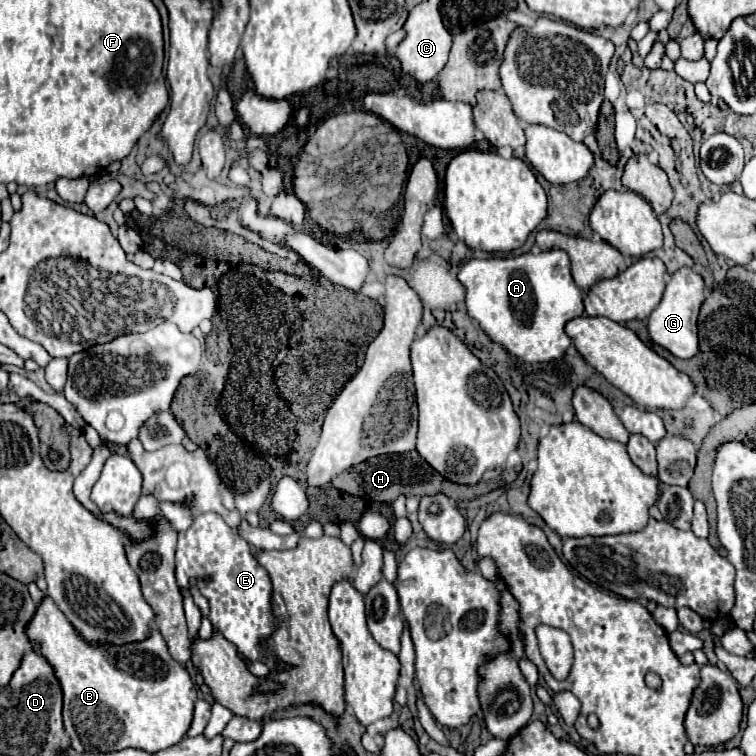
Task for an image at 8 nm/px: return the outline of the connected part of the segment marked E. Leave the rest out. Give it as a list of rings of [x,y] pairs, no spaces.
[[[218,513],[198,515],[194,525],[178,533],[176,549],[176,579],[180,589],[190,587],[190,579],[198,581],[198,591],[208,599],[208,619],[230,643],[236,645],[250,661],[274,663],[278,671],[292,667],[278,657],[272,657],[264,643],[278,627],[278,617],[272,611],[272,581],[266,569],[252,555],[250,543],[232,527],[224,523]]]

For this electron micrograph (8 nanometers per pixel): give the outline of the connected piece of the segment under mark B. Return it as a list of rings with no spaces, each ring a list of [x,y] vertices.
[[[44,597],[36,611],[36,617],[28,623],[28,637],[36,645],[34,651],[42,653],[48,659],[48,663],[56,671],[56,677],[60,679],[64,691],[64,727],[70,735],[72,747],[78,753],[108,753],[128,747],[158,753],[184,739],[192,723],[196,687],[186,667],[170,657],[168,645],[158,629],[152,629],[152,637],[148,637],[148,641],[140,641],[136,645],[92,647],[76,637],[76,629],[72,629],[72,623],[64,617],[64,613],[60,613],[60,609],[56,609],[50,597]]]

